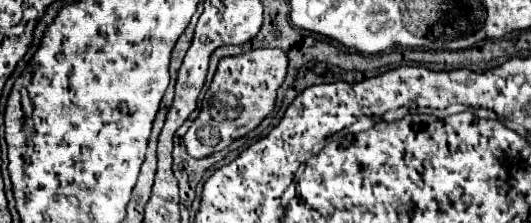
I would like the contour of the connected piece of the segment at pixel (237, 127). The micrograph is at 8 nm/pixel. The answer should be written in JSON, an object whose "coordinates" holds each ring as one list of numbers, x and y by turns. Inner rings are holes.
{"coordinates":[[260,48,238,56,222,58,204,96,202,110,184,134,184,146,192,158,206,158,224,150,236,138,256,128,274,108,276,90,284,82,288,68,286,52,278,48]]}

